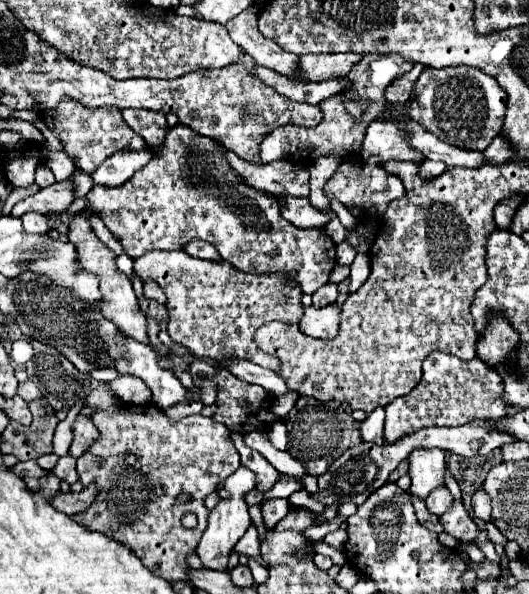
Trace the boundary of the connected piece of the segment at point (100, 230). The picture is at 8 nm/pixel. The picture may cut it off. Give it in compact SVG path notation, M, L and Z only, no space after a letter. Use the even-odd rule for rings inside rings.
M90 216L88 218L88 222L90 222L90 226L94 228L94 234L112 250L112 252L118 252L118 254L122 254L122 246L112 238L112 234L108 232L108 228L104 226L104 222L100 220L100 218L96 218L96 216Z

